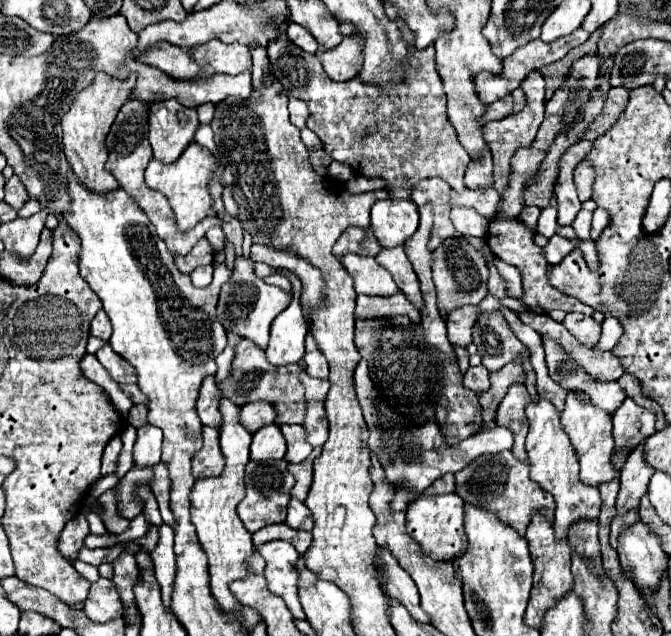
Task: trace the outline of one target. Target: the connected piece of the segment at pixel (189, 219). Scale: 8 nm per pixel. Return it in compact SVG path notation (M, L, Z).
M197 143L189 145L183 151L183 155L171 165L165 165L165 163L155 161L155 159L149 161L147 171L145 171L145 181L151 189L155 189L155 191L159 191L167 197L167 201L169 201L173 213L175 213L177 227L181 231L193 229L205 217L215 215L215 211L211 209L211 197L209 197L209 191L207 191L213 167L215 167L215 161L213 161L211 153L207 149L203 149L201 145L197 145Z

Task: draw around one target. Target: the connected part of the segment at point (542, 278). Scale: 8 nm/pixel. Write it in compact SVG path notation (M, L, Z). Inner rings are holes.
M495 217L491 223L489 223L489 233L485 237L491 253L499 259L503 259L505 263L509 265L515 265L519 271L521 271L521 277L523 277L523 289L525 289L525 297L523 297L523 303L527 303L535 313L549 313L553 309L563 309L563 311L579 311L579 313L593 313L591 307L583 305L581 301L569 297L569 295L563 295L561 291L553 289L553 285L549 285L549 263L545 261L545 255L543 255L543 249L535 245L533 241L535 237L535 229L533 227L527 227L523 221L519 219L505 219L505 217Z

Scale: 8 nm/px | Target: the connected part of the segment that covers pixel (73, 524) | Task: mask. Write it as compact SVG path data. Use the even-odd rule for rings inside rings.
M77 515L73 521L69 521L59 537L59 553L67 559L77 559L77 553L79 549L83 547L83 539L89 535L89 525L87 525L87 519L85 515Z

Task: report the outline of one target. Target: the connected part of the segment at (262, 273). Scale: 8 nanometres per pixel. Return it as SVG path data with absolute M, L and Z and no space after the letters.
M254 263L254 271L258 277L264 278L274 273L286 276L291 284L293 291L293 301L291 305L281 311L273 325L271 325L271 341L269 347L265 349L267 359L271 365L287 365L287 363L297 363L301 361L305 353L305 335L309 331L309 325L305 321L303 309L299 301L302 285L299 278L286 269L275 269L265 263Z

